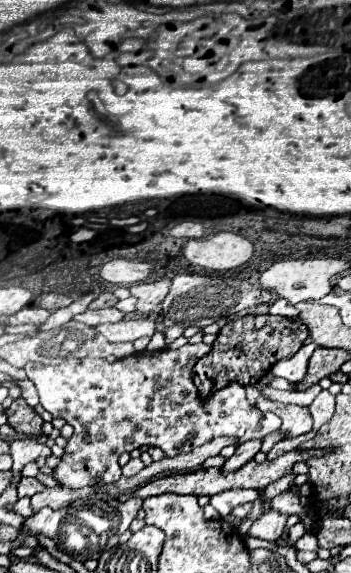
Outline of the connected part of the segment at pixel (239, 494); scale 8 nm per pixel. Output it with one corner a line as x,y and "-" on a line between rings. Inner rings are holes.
227,489
223,493
213,495
211,497
211,505
219,511
221,517
227,517
227,515
231,515
231,511
237,505
243,505
243,503
249,503
249,501
253,502
258,496
259,491
256,489

